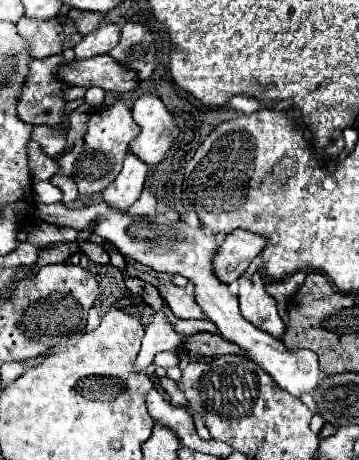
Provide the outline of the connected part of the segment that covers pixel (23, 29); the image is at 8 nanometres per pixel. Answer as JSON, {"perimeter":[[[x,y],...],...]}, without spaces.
{"perimeter":[[[23,16],[17,22],[17,30],[27,40],[27,52],[33,60],[61,54],[83,38],[67,16],[55,16],[51,20],[33,20]]]}

